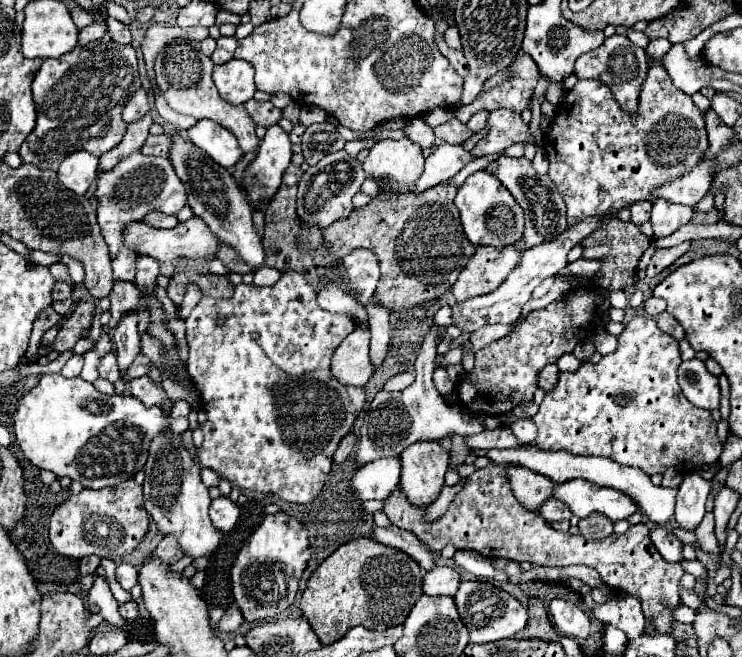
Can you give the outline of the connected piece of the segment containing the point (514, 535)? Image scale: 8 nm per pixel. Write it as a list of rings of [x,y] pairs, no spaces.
[[[491,463],[465,479],[463,489],[455,495],[451,507],[439,521],[427,523],[423,521],[423,513],[425,509],[415,509],[409,505],[401,489],[385,501],[385,515],[389,521],[399,529],[411,531],[419,541],[437,553],[451,543],[457,549],[477,551],[489,559],[509,559],[517,563],[529,561],[557,567],[587,565],[601,575],[607,587],[641,601],[645,621],[653,627],[653,635],[671,635],[675,625],[673,609],[679,605],[679,581],[685,571],[679,563],[663,561],[663,557],[655,553],[655,547],[647,537],[649,527],[645,523],[633,525],[623,535],[609,535],[605,539],[585,539],[583,535],[555,531],[547,525],[547,521],[543,521],[543,517],[537,513],[527,513],[527,509],[519,505],[509,485],[507,469],[499,469],[499,465]]]

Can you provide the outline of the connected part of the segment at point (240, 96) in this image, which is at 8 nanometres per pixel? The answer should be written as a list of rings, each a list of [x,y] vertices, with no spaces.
[[[233,59],[227,65],[215,67],[213,81],[225,101],[229,101],[231,105],[243,105],[255,95],[253,73],[255,71],[251,63]]]

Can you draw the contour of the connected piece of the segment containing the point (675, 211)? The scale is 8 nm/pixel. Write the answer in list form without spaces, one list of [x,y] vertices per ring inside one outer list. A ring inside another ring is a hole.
[[[655,201],[651,210],[651,225],[655,237],[665,237],[675,233],[681,225],[687,225],[695,215],[693,207],[675,205],[671,201]]]

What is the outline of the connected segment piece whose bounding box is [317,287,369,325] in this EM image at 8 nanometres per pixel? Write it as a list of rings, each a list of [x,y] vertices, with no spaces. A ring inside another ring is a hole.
[[[331,287],[321,290],[317,295],[317,303],[322,309],[332,313],[351,313],[365,325],[369,321],[367,309],[362,305],[357,305],[345,289]]]

